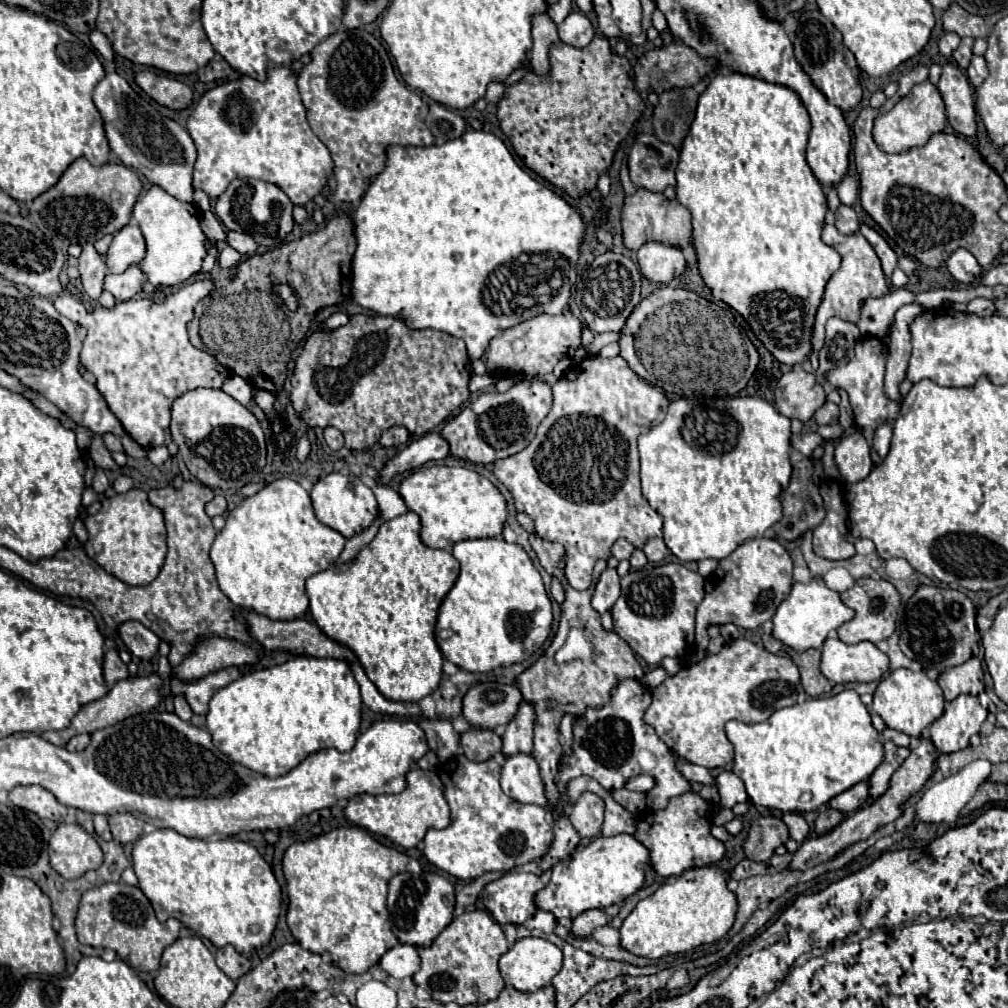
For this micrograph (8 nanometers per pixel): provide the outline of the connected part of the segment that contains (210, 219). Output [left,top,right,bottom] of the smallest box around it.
[200,210,227,241]

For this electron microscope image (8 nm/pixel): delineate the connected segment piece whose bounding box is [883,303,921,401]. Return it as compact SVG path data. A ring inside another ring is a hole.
M911 303L901 307L895 313L893 331L891 331L891 345L889 345L889 357L887 357L887 371L885 371L885 395L891 401L901 401L899 385L907 377L907 361L911 353L911 341L909 341L909 323L921 315L921 307Z

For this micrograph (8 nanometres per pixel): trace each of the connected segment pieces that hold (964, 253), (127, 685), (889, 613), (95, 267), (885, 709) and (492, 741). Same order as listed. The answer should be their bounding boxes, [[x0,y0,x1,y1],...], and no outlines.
[[947,249,983,283],[43,673,163,745],[837,579,901,643],[79,245,107,301],[871,667,945,737],[461,727,501,763]]

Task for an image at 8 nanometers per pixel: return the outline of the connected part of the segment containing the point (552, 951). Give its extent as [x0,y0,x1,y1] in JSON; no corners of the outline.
[499,937,563,991]

